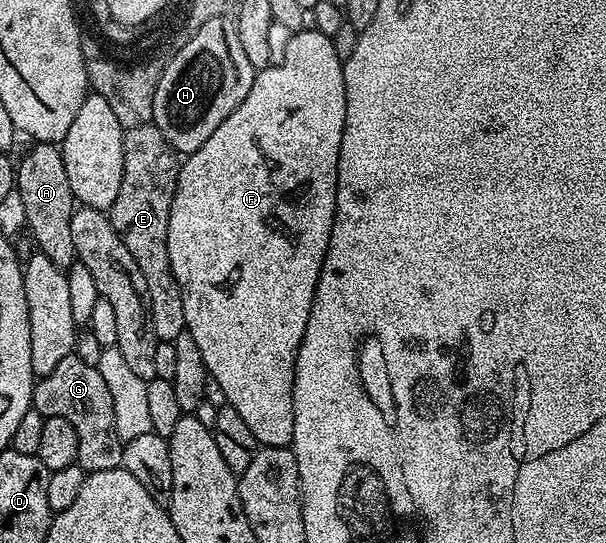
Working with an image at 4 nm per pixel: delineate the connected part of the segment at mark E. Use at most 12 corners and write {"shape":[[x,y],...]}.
{"shape":[[155,123],[127,128],[110,218],[146,281],[157,340],[186,309],[168,252],[178,152]]}

